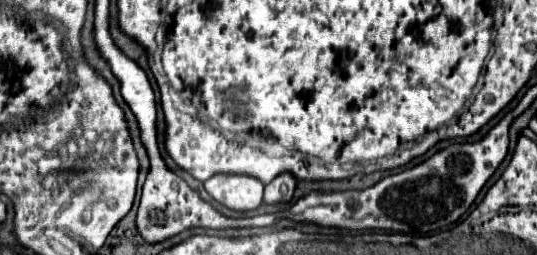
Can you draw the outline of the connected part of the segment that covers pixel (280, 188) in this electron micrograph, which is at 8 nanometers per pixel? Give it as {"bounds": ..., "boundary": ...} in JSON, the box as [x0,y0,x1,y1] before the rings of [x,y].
{"bounds":[264,174,296,202],"boundary":[[[278,174],[264,190],[264,202],[286,202],[292,198],[296,188],[296,178],[292,174]]]}

